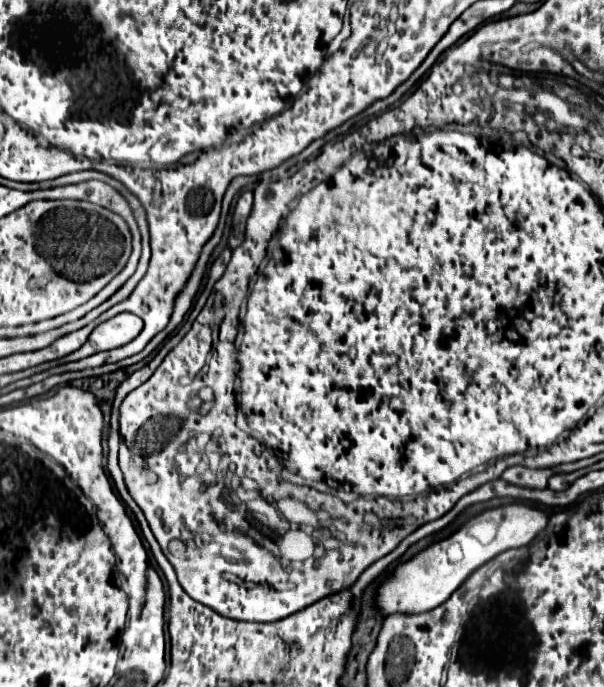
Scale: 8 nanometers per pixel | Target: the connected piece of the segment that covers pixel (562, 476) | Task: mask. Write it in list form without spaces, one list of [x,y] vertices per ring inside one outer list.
[[[578,469],[578,471],[574,471],[574,473],[558,473],[558,475],[550,477],[548,487],[554,489],[554,491],[564,491],[568,485],[572,485],[572,481],[576,481],[576,479],[582,477],[582,475],[586,475],[584,469]]]

